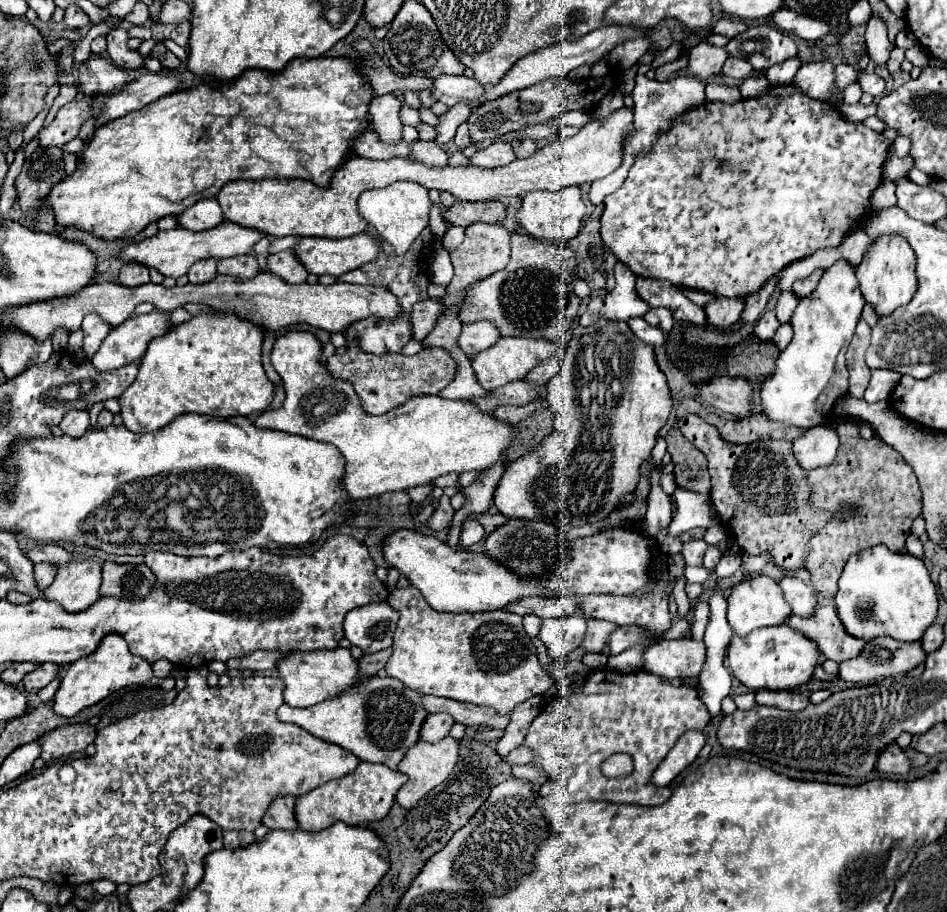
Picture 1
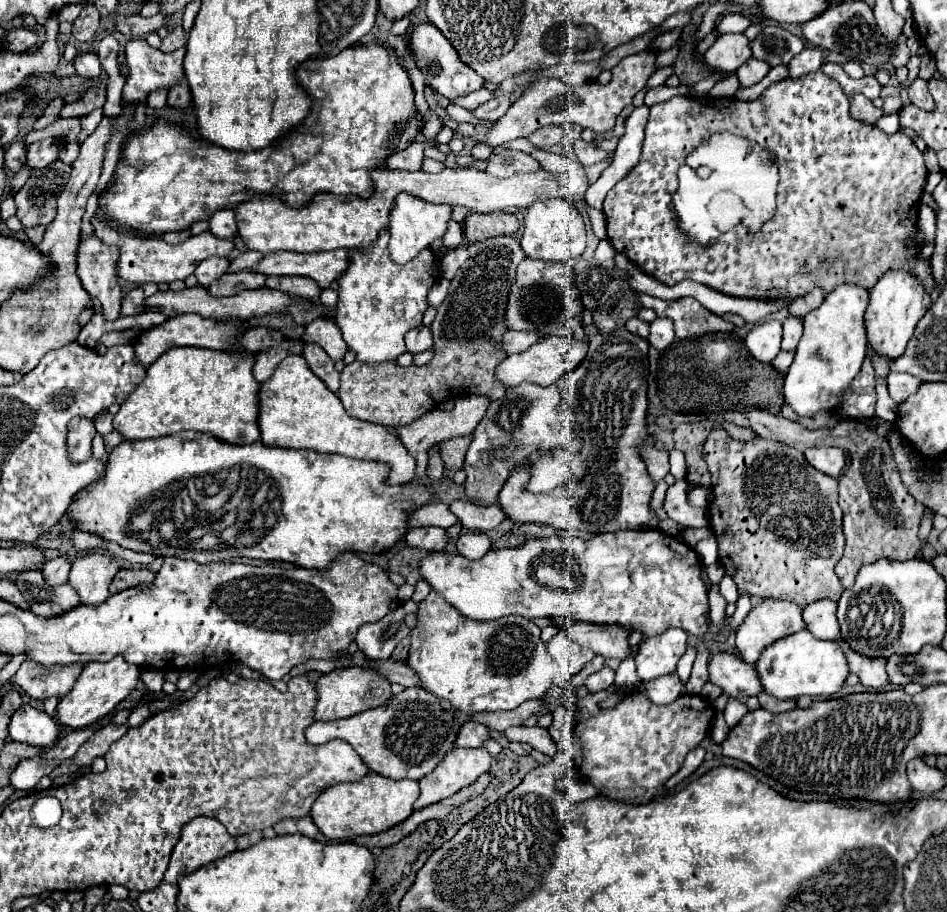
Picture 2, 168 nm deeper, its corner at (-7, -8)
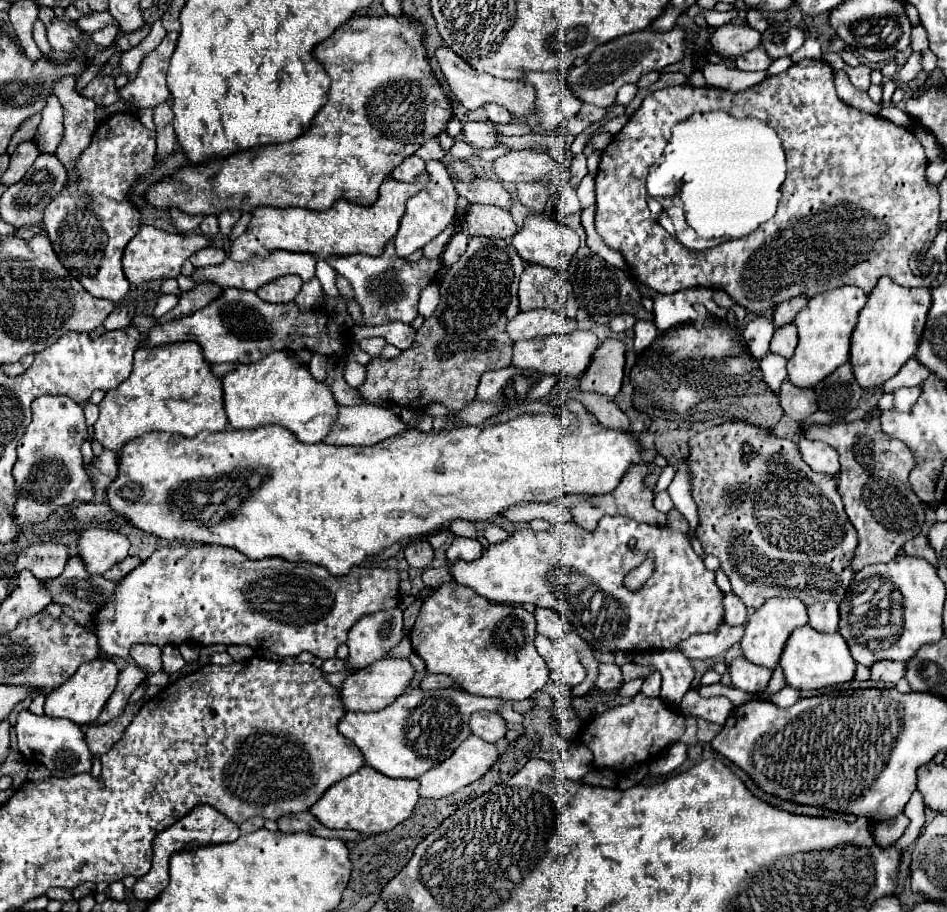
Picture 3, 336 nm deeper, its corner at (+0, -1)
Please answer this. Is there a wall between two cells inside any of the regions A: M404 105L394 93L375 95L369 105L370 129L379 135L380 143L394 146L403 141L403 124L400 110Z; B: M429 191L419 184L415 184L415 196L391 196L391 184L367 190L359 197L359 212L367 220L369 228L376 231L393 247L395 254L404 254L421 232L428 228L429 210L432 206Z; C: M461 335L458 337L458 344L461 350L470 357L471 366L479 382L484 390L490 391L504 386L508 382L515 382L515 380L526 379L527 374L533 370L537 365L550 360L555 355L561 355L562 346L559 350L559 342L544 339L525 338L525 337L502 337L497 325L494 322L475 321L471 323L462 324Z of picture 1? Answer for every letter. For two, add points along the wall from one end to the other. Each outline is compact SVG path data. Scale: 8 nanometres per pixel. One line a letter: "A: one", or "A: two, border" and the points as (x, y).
A: one
B: one
C: two, border (502, 337), (489, 347), (478, 351), (471, 358)

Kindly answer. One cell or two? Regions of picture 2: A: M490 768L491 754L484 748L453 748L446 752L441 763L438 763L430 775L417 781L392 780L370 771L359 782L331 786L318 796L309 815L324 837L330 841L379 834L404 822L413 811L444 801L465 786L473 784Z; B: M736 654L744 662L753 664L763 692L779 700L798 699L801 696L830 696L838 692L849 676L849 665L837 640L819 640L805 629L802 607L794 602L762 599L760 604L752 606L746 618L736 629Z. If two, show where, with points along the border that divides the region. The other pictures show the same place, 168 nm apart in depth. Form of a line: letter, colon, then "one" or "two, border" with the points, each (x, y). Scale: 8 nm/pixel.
A: two, border (417, 780), (419, 793), (413, 801), (413, 810)
B: two, border (804, 629), (776, 639), (760, 652), (753, 663)

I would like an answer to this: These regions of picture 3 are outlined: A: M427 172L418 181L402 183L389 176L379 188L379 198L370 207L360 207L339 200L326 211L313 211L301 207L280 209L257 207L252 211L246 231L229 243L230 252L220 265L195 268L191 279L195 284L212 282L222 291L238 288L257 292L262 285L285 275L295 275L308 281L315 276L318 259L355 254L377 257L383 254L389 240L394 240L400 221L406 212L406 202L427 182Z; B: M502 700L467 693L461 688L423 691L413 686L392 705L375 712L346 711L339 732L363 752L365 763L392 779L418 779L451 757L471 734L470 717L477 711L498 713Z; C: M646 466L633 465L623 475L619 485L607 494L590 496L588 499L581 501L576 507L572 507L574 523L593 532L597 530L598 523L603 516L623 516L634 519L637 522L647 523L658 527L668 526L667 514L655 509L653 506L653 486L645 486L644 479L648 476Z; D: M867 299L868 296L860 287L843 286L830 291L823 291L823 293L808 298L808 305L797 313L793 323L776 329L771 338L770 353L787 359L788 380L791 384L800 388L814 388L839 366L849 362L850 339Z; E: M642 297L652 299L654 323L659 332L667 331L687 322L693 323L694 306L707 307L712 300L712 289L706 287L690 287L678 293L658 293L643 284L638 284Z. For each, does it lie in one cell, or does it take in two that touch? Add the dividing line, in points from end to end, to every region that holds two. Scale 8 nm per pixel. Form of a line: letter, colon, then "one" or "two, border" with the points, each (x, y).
A: two, border (229, 256), (245, 262), (284, 249), (308, 252), (316, 260)
B: one
C: one
D: two, border (794, 323), (797, 330), (797, 344), (788, 360)
E: one

